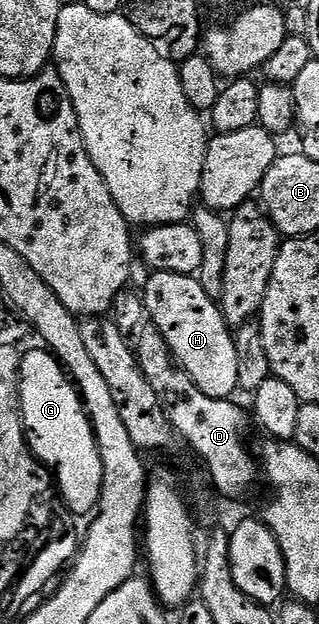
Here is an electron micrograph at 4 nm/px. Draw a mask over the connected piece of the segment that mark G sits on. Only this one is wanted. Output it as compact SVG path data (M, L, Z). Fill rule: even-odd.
M33 353L25 359L23 369L25 385L20 387L20 401L24 428L30 436L36 435L35 447L51 450L51 465L65 463L67 475L71 475L71 503L77 511L85 511L97 497L101 469L77 399L49 357Z

